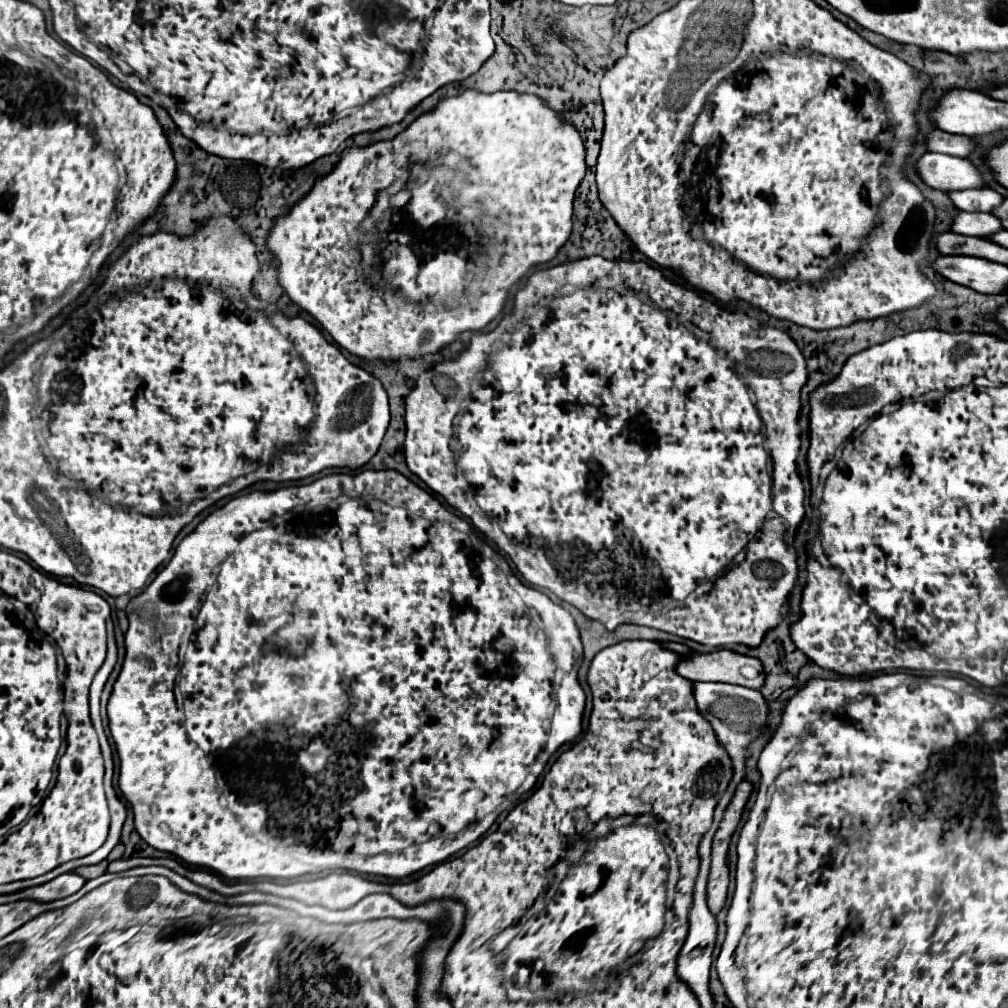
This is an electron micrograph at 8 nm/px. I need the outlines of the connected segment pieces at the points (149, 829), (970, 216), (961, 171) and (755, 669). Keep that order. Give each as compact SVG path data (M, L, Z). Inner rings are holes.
M362 471L362 473L328 475L328 477L322 477L314 483L310 483L308 487L288 487L288 489L278 489L274 493L256 491L256 493L250 493L250 495L244 495L244 497L234 497L222 509L216 509L206 521L202 521L186 539L182 539L182 543L178 545L170 563L156 575L156 579L140 595L130 599L130 603L126 607L126 617L128 617L128 623L130 623L128 633L126 633L126 659L124 659L118 681L114 683L112 697L108 701L110 733L112 733L112 739L116 743L116 751L120 749L120 779L118 779L118 785L122 789L126 801L130 803L132 795L140 793L142 787L148 787L148 783L150 783L156 805L160 805L160 809L156 809L156 805L144 805L144 801L136 801L136 805L132 805L134 825L136 825L136 831L140 833L140 837L158 851L172 853L172 855L184 859L188 865L208 867L208 869L212 869L212 871L216 871L216 873L220 873L228 879L292 879L292 877L300 877L300 875L308 875L308 873L334 871L334 869L346 869L346 871L356 871L356 873L372 873L372 875L402 879L406 875L422 871L428 865L436 865L436 863L446 861L448 857L452 857L460 849L468 847L472 841L480 839L506 808L509 808L510 811L513 803L519 799L520 795L522 796L534 787L549 758L558 747L564 745L566 741L576 739L582 731L582 713L584 713L586 697L584 697L584 691L578 683L578 671L583 661L583 645L578 627L576 627L576 623L574 623L574 619L568 611L564 611L560 605L554 605L546 595L542 595L534 589L528 589L528 587L524 589L524 587L516 585L518 579L512 575L506 561L502 557L494 555L494 553L488 553L488 549L484 549L484 547L474 547L470 543L468 533L460 531L458 527L468 527L468 523L464 519L456 517L454 513L450 513L436 497L422 491L418 485L408 481L398 471ZM248 523L262 523L262 527L248 533L248 527L250 527ZM524 591L528 591L530 597L528 595L524 597L522 595ZM184 633L188 633L192 637L190 637L190 643L188 643L188 653L186 653L184 665L180 669L182 671L182 677L180 677L182 689L180 691L182 691L182 697L184 697L184 713L182 713L176 705L174 683L176 683L176 675L178 675L178 649L180 649Z
M958 211L950 223L950 231L958 233L958 235L976 235L976 237L984 237L988 233L1000 231L1002 225L996 217L992 217L990 213L964 213Z
M924 153L916 161L918 177L940 191L962 191L984 187L978 169L968 161L942 153Z
M734 651L690 653L680 657L676 673L688 681L722 681L750 689L764 685L762 663L754 657L742 657Z

